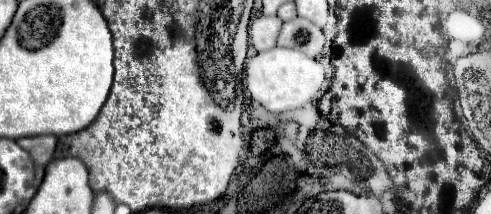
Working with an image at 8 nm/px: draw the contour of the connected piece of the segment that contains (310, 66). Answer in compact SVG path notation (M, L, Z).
M272 48L266 52L258 52L252 60L246 62L246 78L244 86L252 94L256 102L260 102L270 112L286 112L304 106L310 102L324 86L324 66L306 56L304 52L292 50L292 48Z

